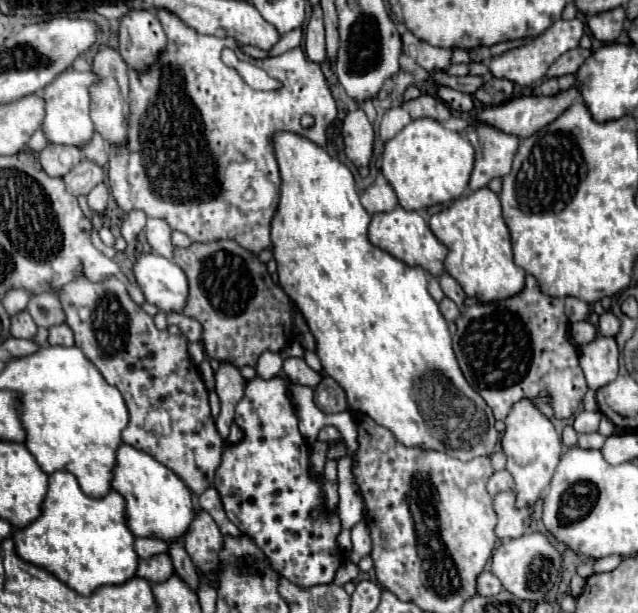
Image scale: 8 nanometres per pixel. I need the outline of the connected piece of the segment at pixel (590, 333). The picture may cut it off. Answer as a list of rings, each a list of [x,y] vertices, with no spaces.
[[[588,321],[570,323],[570,337],[574,339],[576,345],[586,345],[586,343],[590,343],[596,337],[596,329]]]

